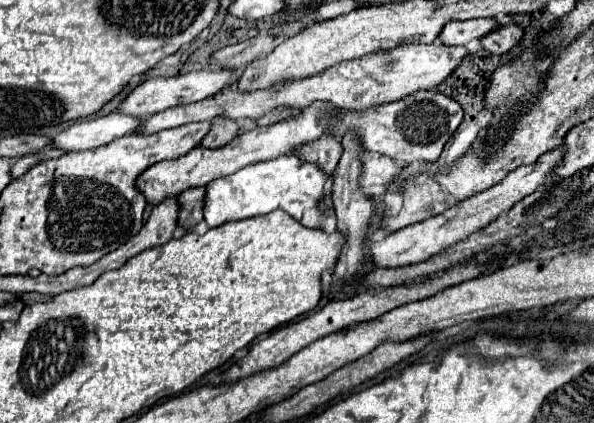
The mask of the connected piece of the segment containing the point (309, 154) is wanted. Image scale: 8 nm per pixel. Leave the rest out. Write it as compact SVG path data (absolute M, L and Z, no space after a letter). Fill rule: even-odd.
M322 136L314 144L306 144L306 146L298 148L296 154L304 160L312 160L312 162L320 164L332 176L338 160L340 160L340 154L342 154L342 144L332 136Z

